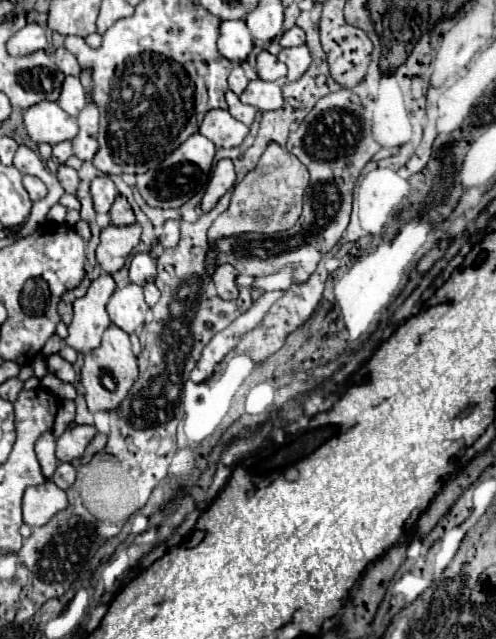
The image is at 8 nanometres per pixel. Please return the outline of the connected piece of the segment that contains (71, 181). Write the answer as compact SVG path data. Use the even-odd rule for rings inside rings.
M61 164L59 172L57 172L57 178L59 178L59 182L61 182L61 186L63 186L65 192L69 192L69 194L77 194L79 176L77 176L77 172L75 172L73 168L67 168L65 164Z

